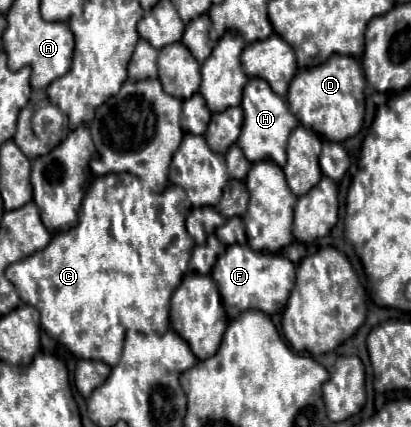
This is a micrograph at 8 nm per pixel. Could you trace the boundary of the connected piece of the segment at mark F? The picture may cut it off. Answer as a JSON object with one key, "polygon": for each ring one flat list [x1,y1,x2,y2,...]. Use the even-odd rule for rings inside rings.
{"polygon":[[230,245,226,247,226,253,214,265,212,279,216,281,220,289,222,305,228,317,234,319,240,311,246,311,246,309,258,309,262,313,272,315,274,311,286,305,288,295,294,287,296,267,284,255,254,251,248,245]]}

